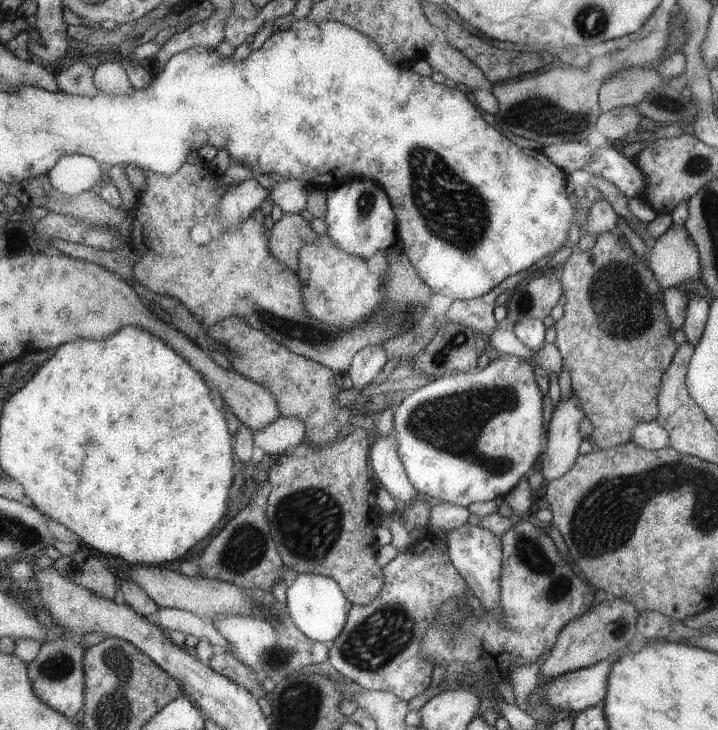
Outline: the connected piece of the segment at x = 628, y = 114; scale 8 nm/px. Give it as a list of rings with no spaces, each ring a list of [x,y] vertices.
[[[633,105],[601,111],[595,130],[600,132],[607,142],[624,139],[628,132],[636,129],[642,117],[643,114]]]

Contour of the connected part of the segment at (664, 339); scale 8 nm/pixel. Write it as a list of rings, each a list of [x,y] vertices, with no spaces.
[[[608,229],[602,232],[596,241],[596,244],[588,250],[574,252],[565,262],[561,283],[563,286],[563,294],[566,297],[565,311],[563,316],[555,322],[556,340],[554,345],[558,347],[563,358],[564,365],[568,367],[571,374],[572,391],[581,400],[585,416],[590,420],[594,431],[591,440],[596,444],[597,448],[603,449],[618,444],[624,444],[631,440],[632,431],[638,423],[649,423],[658,420],[659,416],[659,386],[663,383],[663,376],[667,372],[667,368],[671,366],[671,360],[678,350],[678,346],[673,338],[673,330],[668,320],[666,306],[663,303],[663,288],[658,286],[658,282],[654,278],[652,269],[649,269],[647,262],[637,255],[632,249],[626,238],[620,239],[620,234],[614,234],[614,231]]]

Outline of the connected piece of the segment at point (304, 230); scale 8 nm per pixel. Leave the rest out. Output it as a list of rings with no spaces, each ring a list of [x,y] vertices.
[[[284,214],[271,229],[269,249],[276,260],[296,273],[299,269],[299,250],[306,243],[318,241],[320,237],[301,214]]]

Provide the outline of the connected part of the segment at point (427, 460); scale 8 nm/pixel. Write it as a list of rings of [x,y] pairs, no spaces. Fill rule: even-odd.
[[[504,353],[496,359],[487,361],[480,369],[480,372],[465,373],[459,371],[457,374],[446,374],[438,377],[425,386],[416,389],[412,394],[406,396],[399,404],[398,409],[394,412],[393,430],[395,432],[396,440],[398,441],[398,454],[400,460],[404,464],[410,482],[416,488],[418,494],[422,497],[432,497],[436,500],[442,500],[442,503],[450,503],[458,505],[459,507],[468,507],[472,502],[482,502],[494,500],[494,498],[506,496],[520,479],[538,460],[538,456],[542,456],[547,451],[547,444],[549,442],[548,435],[544,428],[544,416],[542,416],[542,392],[536,384],[534,378],[534,370],[529,362],[524,362],[524,359],[516,355],[509,355]]]

